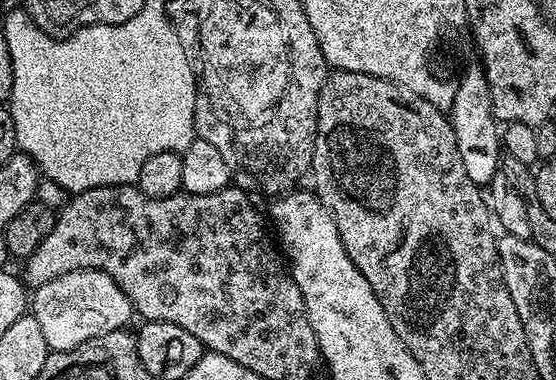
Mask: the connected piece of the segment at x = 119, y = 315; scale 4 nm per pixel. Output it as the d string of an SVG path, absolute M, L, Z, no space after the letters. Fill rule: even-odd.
M97 268L74 270L46 282L46 286L35 289L30 296L30 315L38 318L38 327L53 352L65 352L82 346L82 342L119 332L128 319L133 319L134 309L130 298L106 273Z

